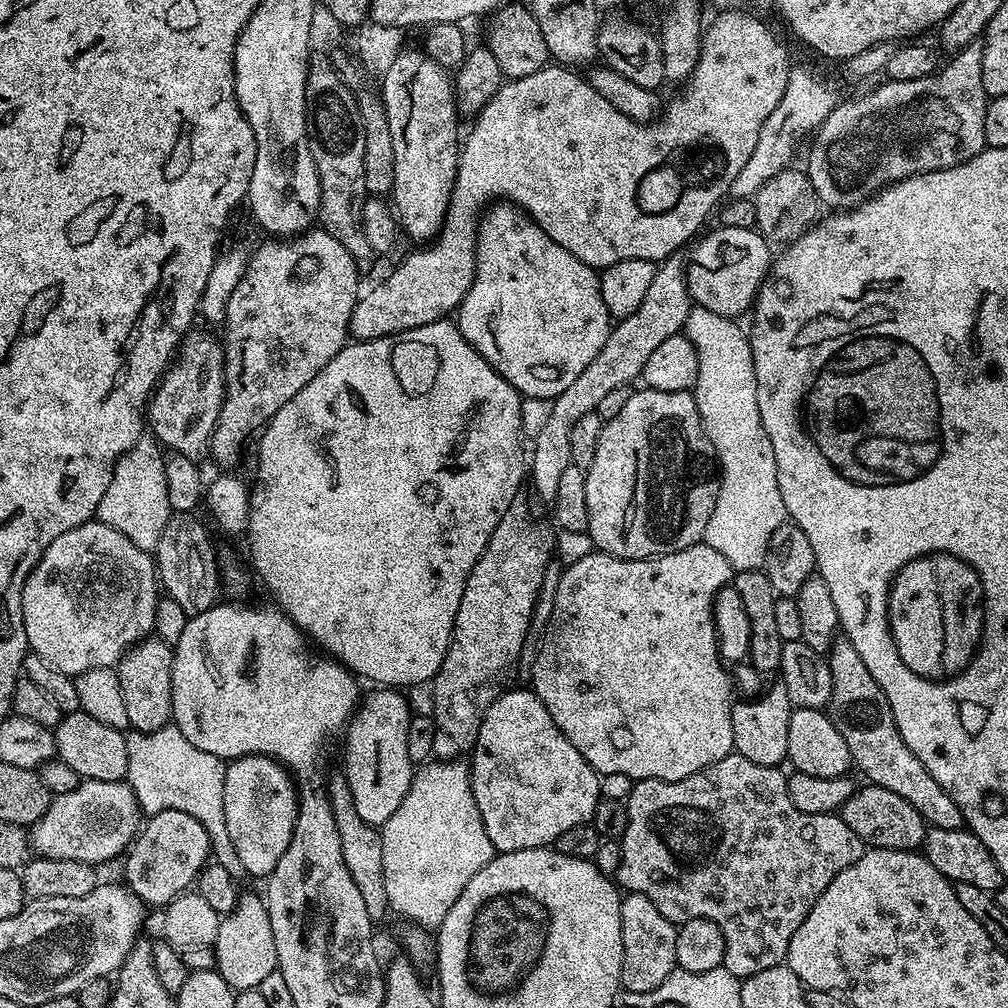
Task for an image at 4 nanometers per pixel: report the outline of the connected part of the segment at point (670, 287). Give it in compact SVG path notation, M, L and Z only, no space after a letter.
M683 255L668 256L656 264L654 282L650 282L650 290L642 306L634 310L625 320L613 327L606 338L606 346L598 350L598 358L562 390L552 400L550 418L546 427L534 437L536 449L530 452L530 484L544 502L551 502L558 494L558 482L562 482L562 474L566 474L566 466L573 464L570 458L570 430L578 418L595 412L598 402L610 394L610 390L631 385L631 380L643 373L646 358L654 354L655 348L666 338L681 335L686 318L693 308L692 296L684 283L686 260Z

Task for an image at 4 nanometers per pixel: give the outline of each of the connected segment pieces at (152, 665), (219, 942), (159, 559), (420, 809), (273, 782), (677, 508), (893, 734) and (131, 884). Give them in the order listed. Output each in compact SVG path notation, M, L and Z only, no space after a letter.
M153 634L147 640L132 645L119 664L115 665L116 677L122 686L122 699L126 705L128 728L138 732L156 732L172 719L172 673L173 645Z
M240 892L234 910L221 919L214 945L216 966L214 971L232 988L232 991L250 992L259 986L270 973L277 971L278 950L274 946L274 930L270 930L270 914L265 901L252 892Z
M191 513L171 515L153 551L157 577L165 595L186 612L188 617L205 613L220 595L219 565L215 547L205 526Z
M460 758L436 760L435 762L425 763L419 771L421 772L413 778L412 785L409 788L407 785L403 789L402 806L398 806L398 810L394 810L394 814L390 814L390 818L382 825L380 837L382 838L384 881L386 882L388 906L393 913L397 912L398 915L405 916L408 922L425 930L436 930L439 929L440 923L446 918L446 914L450 914L450 906L454 906L454 902L458 902L458 894L462 894L462 890L466 890L466 882L470 882L470 878L474 878L474 874L478 874L478 870L482 870L482 866L486 866L492 861L493 856L497 855L497 850L490 842L490 834L486 834L486 826L482 826L482 814L478 814L478 802L474 802L472 774L469 765Z
M240 756L231 761L225 772L223 805L237 865L260 878L272 873L293 837L298 804L295 781L283 764L268 756Z
M647 386L641 387L641 392L633 391L626 398L626 406L614 414L614 418L603 421L598 434L598 450L594 450L594 462L586 469L586 514L588 515L588 531L592 543L599 551L608 556L617 556L623 560L653 560L655 556L674 554L678 550L686 550L690 546L701 543L706 530L706 522L710 522L710 514L714 514L714 502L718 502L720 489L720 470L716 459L716 451L706 438L704 427L700 425L700 415L696 405L696 397L691 391L663 392Z
M837 638L832 641L827 653L828 670L832 675L832 699L830 701L830 715L838 734L846 738L846 746L852 755L853 765L865 777L869 784L877 784L886 790L894 790L898 798L906 798L918 814L931 827L942 830L954 830L965 827L962 810L938 786L934 778L930 778L930 770L918 762L918 758L906 746L902 734L898 734L898 726L894 722L894 714L890 714L890 702L886 694L870 678L870 670L858 658L858 650L847 638Z
M162 810L143 821L136 839L128 845L123 857L123 883L145 905L166 906L174 897L189 891L197 883L197 876L211 856L212 839L198 818L182 814L182 810Z

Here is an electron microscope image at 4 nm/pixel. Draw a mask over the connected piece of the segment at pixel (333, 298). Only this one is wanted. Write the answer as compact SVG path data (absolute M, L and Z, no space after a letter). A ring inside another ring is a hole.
M313 226L291 238L268 238L251 256L241 281L225 306L222 323L224 349L224 401L212 431L210 457L220 470L232 470L244 452L244 443L255 437L272 416L302 386L310 382L349 343L350 314L361 295L356 259L326 229Z

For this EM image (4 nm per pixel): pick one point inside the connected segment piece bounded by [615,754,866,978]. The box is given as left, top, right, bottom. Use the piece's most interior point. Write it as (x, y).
(727, 843)

